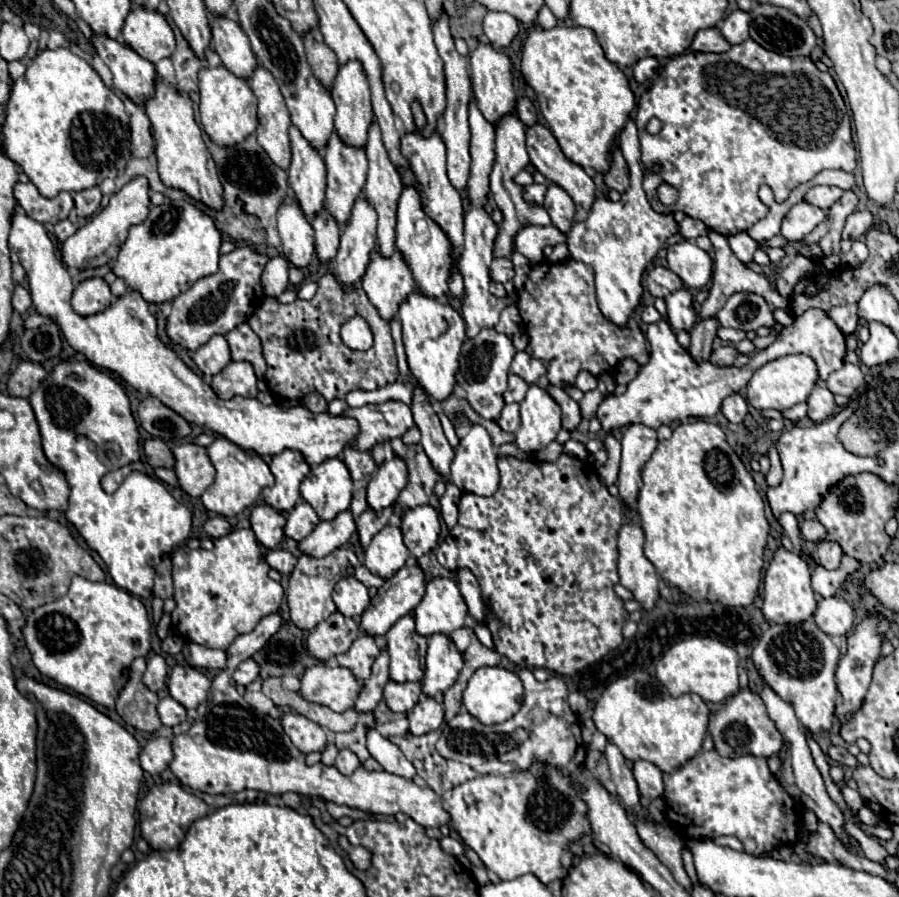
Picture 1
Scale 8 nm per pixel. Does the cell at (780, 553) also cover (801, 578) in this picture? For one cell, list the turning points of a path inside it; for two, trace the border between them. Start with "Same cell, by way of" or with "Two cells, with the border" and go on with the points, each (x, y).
Same cell, by way of (801, 574)

